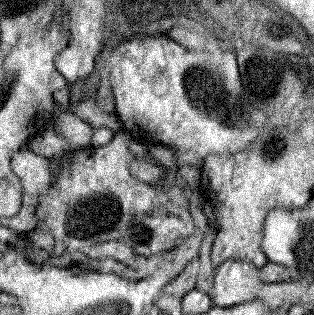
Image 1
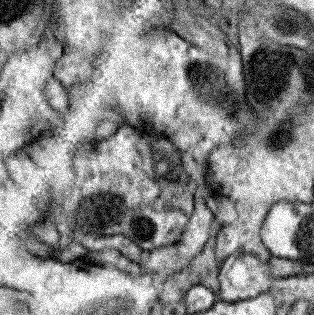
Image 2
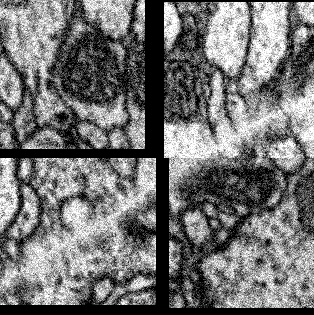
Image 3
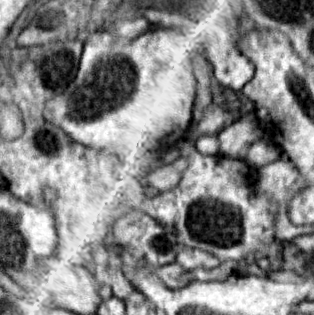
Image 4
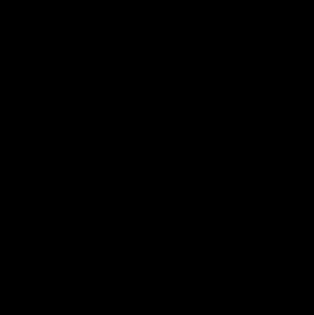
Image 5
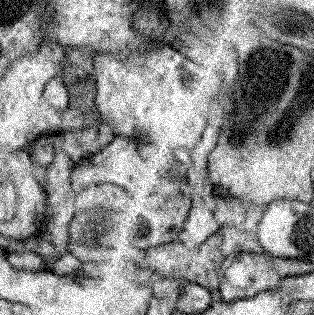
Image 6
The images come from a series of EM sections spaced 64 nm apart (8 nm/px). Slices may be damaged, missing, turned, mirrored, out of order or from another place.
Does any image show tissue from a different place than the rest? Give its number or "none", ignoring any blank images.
3

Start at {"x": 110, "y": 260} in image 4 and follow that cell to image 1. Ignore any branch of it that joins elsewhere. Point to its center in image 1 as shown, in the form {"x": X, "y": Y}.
{"x": 185, "y": 282}

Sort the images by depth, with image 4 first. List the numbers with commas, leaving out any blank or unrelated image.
4, 1, 2, 6

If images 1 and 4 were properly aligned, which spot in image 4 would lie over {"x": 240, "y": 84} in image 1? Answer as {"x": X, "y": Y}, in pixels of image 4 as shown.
{"x": 78, "y": 76}

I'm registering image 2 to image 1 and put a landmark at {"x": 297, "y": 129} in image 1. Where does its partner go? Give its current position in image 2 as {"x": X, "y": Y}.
{"x": 301, "y": 123}

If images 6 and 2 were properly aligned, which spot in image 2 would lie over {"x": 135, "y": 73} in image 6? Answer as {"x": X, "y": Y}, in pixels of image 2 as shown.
{"x": 140, "y": 60}

